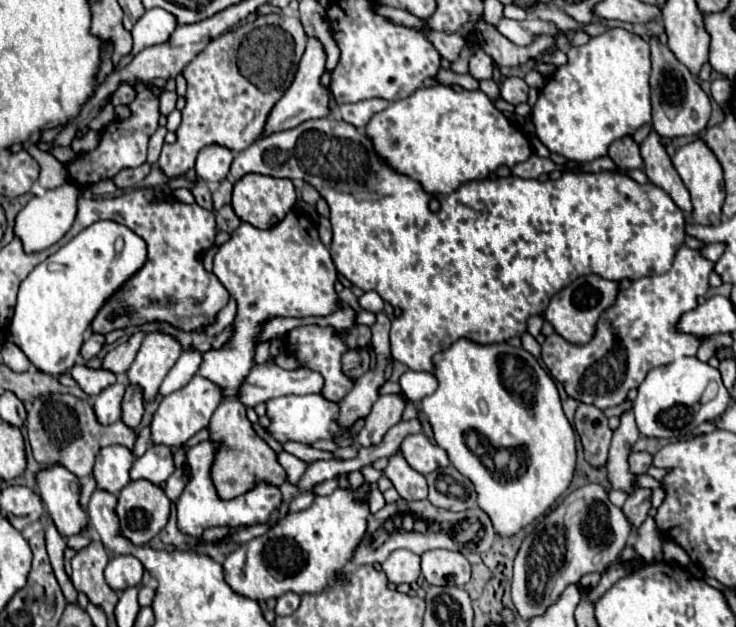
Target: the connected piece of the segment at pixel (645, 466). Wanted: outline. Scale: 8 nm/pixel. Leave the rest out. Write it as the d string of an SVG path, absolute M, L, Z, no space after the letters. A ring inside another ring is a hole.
M633 452L631 456L629 456L629 472L631 474L645 474L647 470L649 470L649 466L651 466L651 454L647 454L647 452Z

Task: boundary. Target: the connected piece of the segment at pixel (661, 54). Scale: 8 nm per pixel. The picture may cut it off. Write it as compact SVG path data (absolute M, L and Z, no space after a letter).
M657 36L649 40L651 44L651 108L653 108L653 128L663 138L675 138L675 136L697 136L707 128L711 104L707 94L697 84L695 76L685 68L677 56L671 52L669 46L661 44Z

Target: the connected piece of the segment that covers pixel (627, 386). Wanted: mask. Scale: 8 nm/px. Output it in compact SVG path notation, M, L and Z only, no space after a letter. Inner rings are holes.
M681 246L675 254L669 272L649 278L639 278L629 290L621 290L615 306L605 310L597 322L597 332L593 340L585 346L575 346L565 342L559 334L551 334L543 342L543 362L551 376L563 384L565 392L577 402L593 404L599 410L617 406L625 400L631 388L639 388L649 370L671 364L683 356L695 356L701 338L679 334L673 324L687 310L697 306L697 298L709 290L709 274L715 262L707 260L701 252ZM611 320L631 320L631 326L621 328ZM615 348L615 372L587 372L595 362L601 362Z

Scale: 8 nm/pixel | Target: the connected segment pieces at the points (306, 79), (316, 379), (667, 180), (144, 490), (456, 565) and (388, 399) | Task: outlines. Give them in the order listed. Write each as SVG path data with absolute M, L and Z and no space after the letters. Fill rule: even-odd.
M309 38L305 54L303 54L303 58L299 62L299 68L297 68L297 74L295 74L291 86L285 90L285 94L275 102L275 106L267 114L267 122L265 122L263 134L259 138L265 138L265 136L269 136L273 132L295 128L301 122L311 120L311 118L331 118L333 116L333 110L329 108L329 88L325 88L321 84L323 70L325 70L323 46L321 46L321 42L317 38Z
M261 364L253 366L249 380L245 380L245 388L241 388L241 402L245 406L255 406L287 394L321 394L323 386L323 376L309 368L283 370L275 364Z
M651 132L645 142L641 144L641 158L643 158L643 172L647 174L649 182L659 186L661 190L665 190L671 200L685 212L691 214L693 206L691 206L691 198L689 192L685 188L685 184L681 184L681 178L677 174L677 170L671 164L671 158L667 156L665 148L659 142L659 136L655 132Z
M147 480L129 482L119 492L119 502L115 506L115 514L117 514L119 524L121 524L121 536L125 536L135 546L147 544L167 524L169 508L171 508L171 502L169 502L169 498L165 496L165 492L159 486L149 484Z
M439 548L421 556L421 572L435 586L465 586L471 578L471 564L461 552Z
M385 394L379 396L371 408L371 414L365 418L365 426L359 432L359 446L373 446L377 440L383 440L385 432L401 420L401 414L407 406L405 394Z

